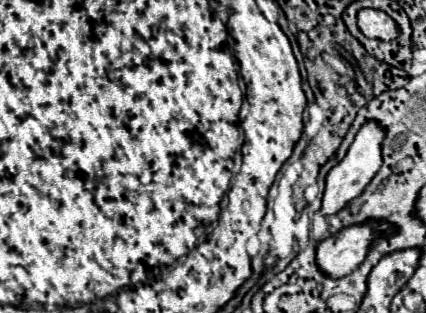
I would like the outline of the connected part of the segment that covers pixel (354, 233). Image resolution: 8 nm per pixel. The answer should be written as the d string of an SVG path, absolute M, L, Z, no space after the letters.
M362 223L346 227L320 241L316 247L318 271L330 279L350 275L364 261L368 243L386 229L390 229L388 223Z

